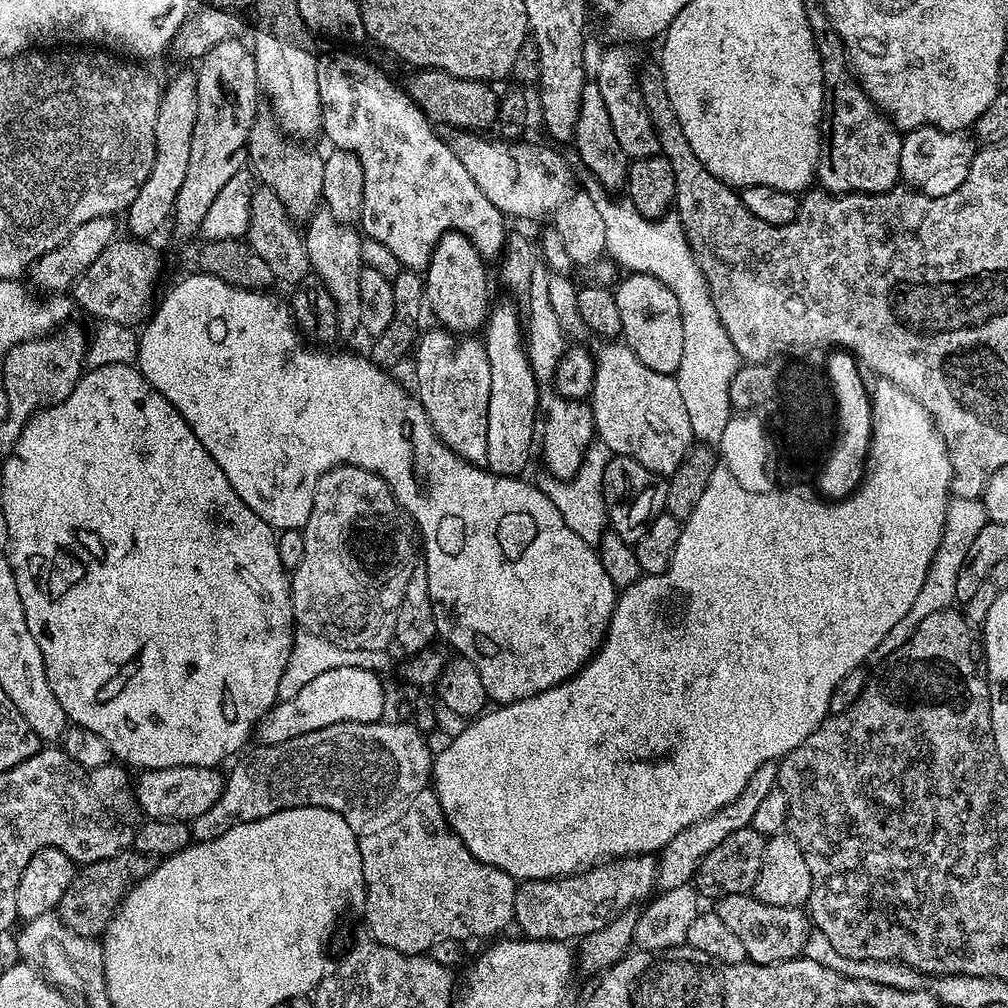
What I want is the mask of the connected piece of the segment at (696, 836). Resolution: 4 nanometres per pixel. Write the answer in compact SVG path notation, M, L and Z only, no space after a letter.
M775 760L758 766L758 770L754 770L754 774L750 774L750 782L746 782L742 794L738 794L738 798L734 798L734 802L730 802L714 814L694 822L689 828L682 830L682 834L675 836L666 847L660 849L656 865L656 879L661 889L689 883L695 877L696 868L707 852L714 850L714 846L718 846L718 842L730 838L730 834L734 834L734 830L742 830L751 825L759 803L766 798L766 794L770 794L772 788L777 787L777 767L778 764Z

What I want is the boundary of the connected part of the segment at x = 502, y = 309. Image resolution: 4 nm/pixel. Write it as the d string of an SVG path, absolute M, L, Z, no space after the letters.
M512 304L491 305L482 329L482 343L490 362L490 410L486 418L486 467L499 476L519 477L532 456L532 439L538 436L541 389L528 361L522 316Z

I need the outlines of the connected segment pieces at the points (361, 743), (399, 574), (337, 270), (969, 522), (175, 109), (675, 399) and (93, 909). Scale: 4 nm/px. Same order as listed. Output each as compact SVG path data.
M346 722L290 738L290 742L256 746L252 753L235 761L218 802L191 821L193 837L197 841L213 840L235 824L254 822L287 808L334 810L357 830L387 817L391 808L399 809L425 791L434 752L428 749L425 733L415 723L384 723Z
M341 464L331 468L329 472L323 472L318 478L314 490L314 506L310 506L310 518L304 523L304 549L302 550L302 562L291 573L292 582L292 619L303 631L310 634L318 634L334 646L342 646L346 650L370 650L371 652L384 652L387 644L393 643L395 623L398 619L398 610L402 605L406 584L418 563L418 533L408 518L408 513L401 508L394 498L390 486L381 476L374 474L365 468L355 468L352 464Z
M317 210L306 222L302 235L306 254L312 263L311 271L319 276L320 281L326 286L336 307L341 333L357 331L362 318L362 301L358 299L358 278L360 269L364 267L360 245L361 233L353 225L338 222L334 214L327 210Z
M952 496L949 499L942 542L934 554L930 570L926 574L922 594L918 594L918 598L914 598L914 606L910 610L910 614L906 614L906 618L902 618L902 622L898 622L898 626L894 626L894 630L890 630L890 634L886 634L886 638L882 638L880 645L873 650L871 654L873 661L879 662L886 659L890 653L898 650L898 646L902 646L912 637L918 622L922 622L922 618L949 607L956 600L958 570L962 570L964 559L970 550L970 542L974 542L978 530L982 530L982 526L986 526L989 522L983 499L971 500L970 498L958 498L957 496Z
M195 71L180 72L160 93L158 118L154 126L156 135L156 157L154 166L142 182L134 202L126 210L128 228L133 237L152 238L163 224L169 223L171 214L176 209L178 190L186 182L186 166L190 166L190 138L194 138L194 122L198 122L198 86Z
M623 342L603 344L594 354L596 370L590 393L597 437L613 455L634 458L652 473L667 478L676 472L694 442L676 379L650 369Z
M135 850L119 852L114 858L83 865L70 882L66 894L62 894L58 909L60 920L79 936L103 937L108 923L112 921L112 915L120 906L120 901L139 880L150 875L156 865L157 861L153 857L143 856Z

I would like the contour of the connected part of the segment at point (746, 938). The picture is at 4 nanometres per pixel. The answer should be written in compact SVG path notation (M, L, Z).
M730 894L715 901L714 911L733 934L738 934L753 964L777 964L797 959L810 935L810 920L803 907L770 906L752 894Z

